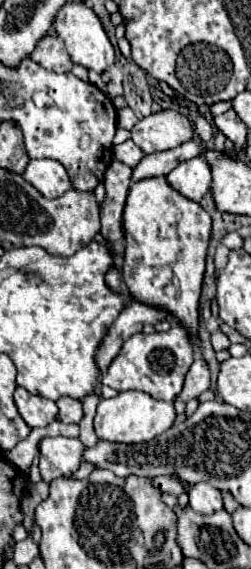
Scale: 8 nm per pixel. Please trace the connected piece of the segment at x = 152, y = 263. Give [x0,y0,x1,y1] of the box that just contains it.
[121,176,211,328]

